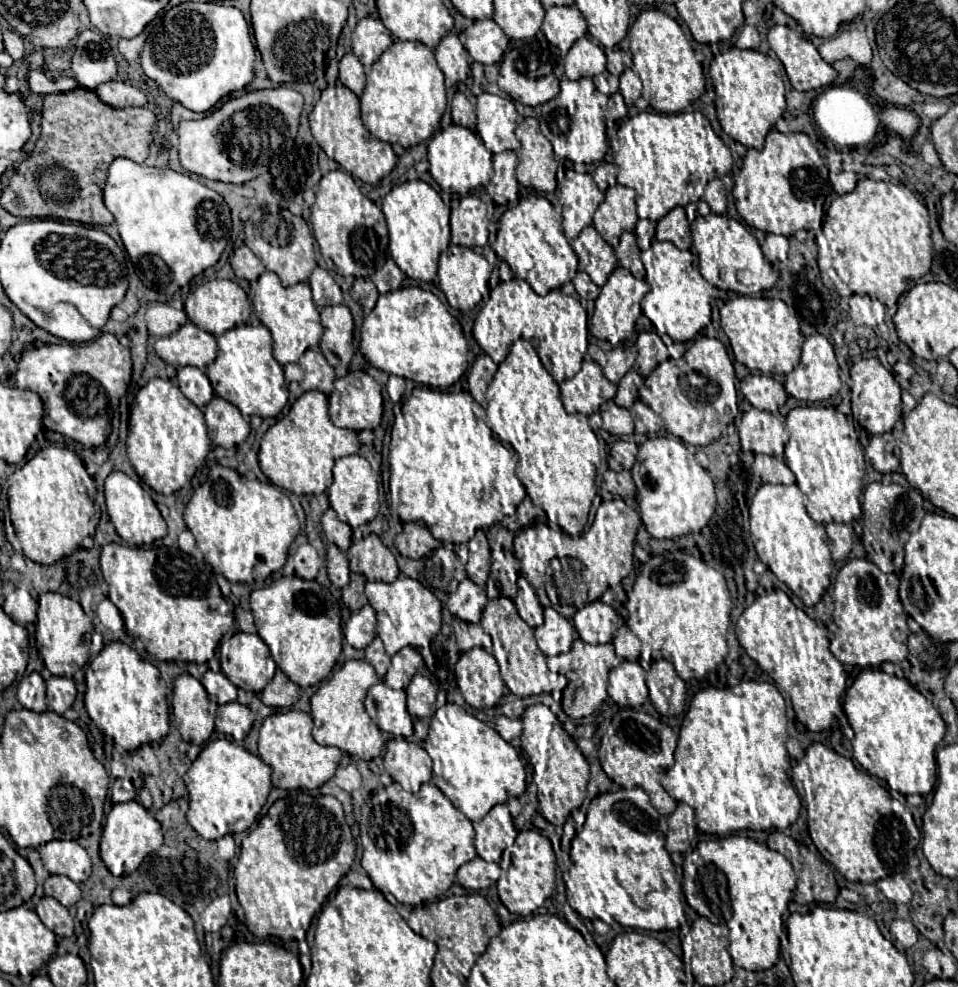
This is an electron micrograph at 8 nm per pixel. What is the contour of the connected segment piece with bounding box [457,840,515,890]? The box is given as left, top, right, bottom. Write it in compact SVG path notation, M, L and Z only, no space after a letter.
M513 840L513 844L507 844L507 846L505 846L505 850L503 850L499 862L487 862L487 860L481 860L481 856L477 854L475 860L463 864L463 866L457 870L457 880L459 880L459 884L466 890L483 890L496 884L496 882L507 873L509 866L511 865L511 855L505 854L511 850L514 844L515 840Z

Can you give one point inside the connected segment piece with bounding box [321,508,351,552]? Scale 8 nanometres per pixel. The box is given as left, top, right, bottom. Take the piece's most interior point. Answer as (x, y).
(338, 532)

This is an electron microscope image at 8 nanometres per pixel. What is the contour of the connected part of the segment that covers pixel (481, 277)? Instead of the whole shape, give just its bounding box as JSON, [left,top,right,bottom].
[439,244,491,312]

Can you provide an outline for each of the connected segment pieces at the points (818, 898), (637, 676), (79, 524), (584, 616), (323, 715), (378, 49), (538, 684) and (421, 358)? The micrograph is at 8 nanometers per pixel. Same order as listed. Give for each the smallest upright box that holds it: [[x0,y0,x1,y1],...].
[[767,830,839,904],[607,660,649,706],[5,445,99,564],[573,600,625,644],[311,660,383,760],[351,16,393,68],[481,596,569,698],[359,286,469,388]]

